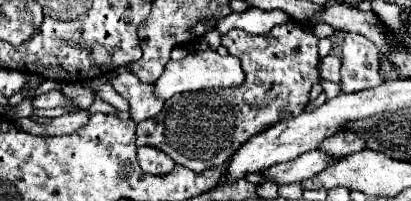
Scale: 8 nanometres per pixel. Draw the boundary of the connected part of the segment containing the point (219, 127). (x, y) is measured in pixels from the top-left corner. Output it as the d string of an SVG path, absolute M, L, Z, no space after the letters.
M288 19L282 25L276 25L266 35L250 35L240 29L232 29L222 35L222 45L228 49L230 55L236 55L242 61L242 69L246 73L244 85L236 89L206 89L206 91L192 91L192 93L178 93L176 97L164 103L164 109L156 115L146 119L144 123L136 125L136 145L154 145L166 155L170 155L178 165L184 165L192 171L204 171L208 167L222 165L222 161L230 159L248 137L262 133L264 129L272 127L276 121L294 117L302 113L306 103L310 101L310 89L318 83L318 37L312 33L308 21L294 21Z

